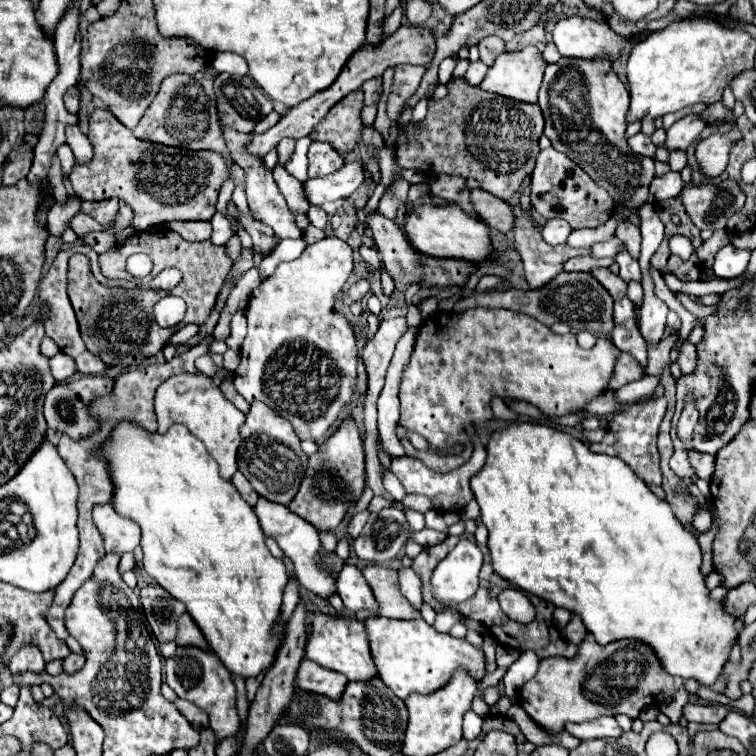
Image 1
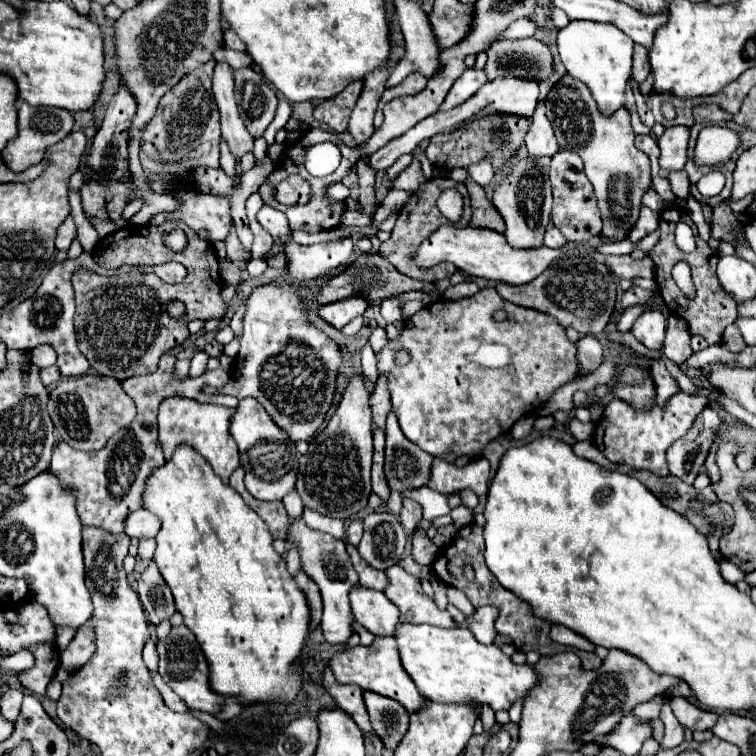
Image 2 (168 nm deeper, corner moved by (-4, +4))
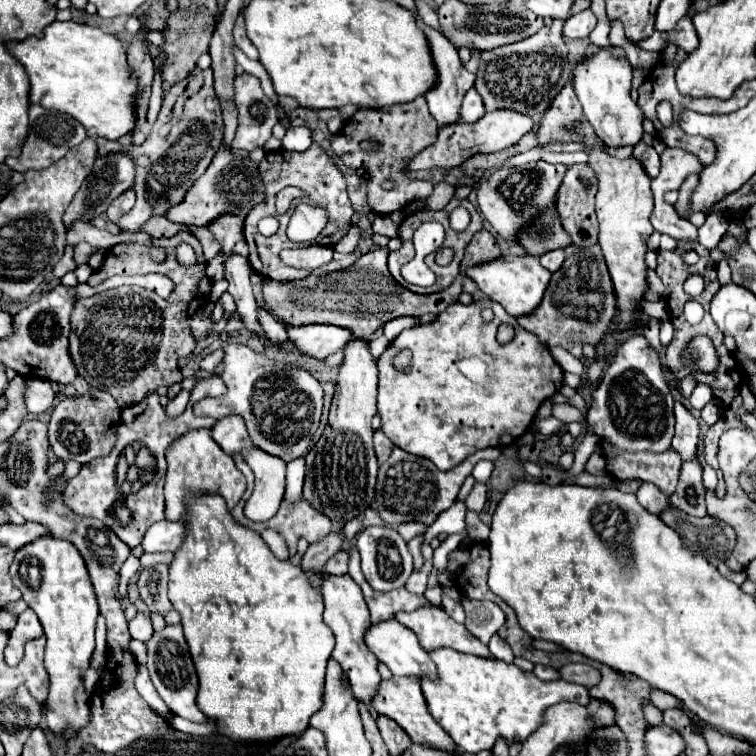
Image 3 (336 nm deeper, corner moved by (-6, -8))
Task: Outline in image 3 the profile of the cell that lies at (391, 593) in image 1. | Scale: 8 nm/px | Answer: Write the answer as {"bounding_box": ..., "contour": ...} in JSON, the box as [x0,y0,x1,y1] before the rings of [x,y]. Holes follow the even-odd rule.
{"bounding_box":[394,604,492,658],"contour":[[[426,604],[422,608],[416,608],[414,612],[398,612],[398,616],[394,616],[394,618],[418,636],[418,642],[424,650],[448,646],[458,652],[492,658],[486,644],[482,644],[478,638],[474,638],[464,628],[464,624],[454,622],[438,606]]]}

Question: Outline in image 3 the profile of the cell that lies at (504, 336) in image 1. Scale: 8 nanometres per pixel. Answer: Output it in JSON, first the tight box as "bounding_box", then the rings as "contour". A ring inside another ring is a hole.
{"bounding_box":[378,300,564,470],"contour":[[[478,300],[468,306],[454,302],[440,312],[434,322],[418,324],[400,332],[400,336],[392,340],[386,352],[378,358],[378,412],[382,416],[382,430],[394,444],[410,454],[432,460],[440,470],[450,470],[466,460],[466,456],[482,448],[514,444],[524,432],[528,432],[540,404],[554,396],[562,384],[564,372],[552,358],[550,350],[516,324],[516,320],[500,304],[494,304],[492,300]],[[482,308],[490,308],[494,312],[490,322],[484,322],[480,314]],[[504,322],[512,324],[516,330],[514,340],[508,344],[500,344],[496,340],[496,328]],[[402,348],[410,348],[414,352],[412,368],[406,374],[392,368],[392,358]]]}

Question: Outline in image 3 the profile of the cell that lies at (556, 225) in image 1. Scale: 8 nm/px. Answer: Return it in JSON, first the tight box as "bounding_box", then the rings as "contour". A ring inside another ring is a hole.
{"bounding_box":[540,250,564,272],"contour":[[[550,250],[550,252],[546,252],[546,254],[540,258],[540,264],[542,264],[544,268],[548,268],[550,272],[556,272],[556,270],[562,266],[562,262],[564,262],[564,252],[562,252],[562,250]]]}

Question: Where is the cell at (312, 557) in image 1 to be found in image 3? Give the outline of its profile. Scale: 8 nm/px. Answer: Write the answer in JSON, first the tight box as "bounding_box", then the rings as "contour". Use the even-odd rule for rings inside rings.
{"bounding_box":[322,574,380,708],"contour":[[[328,574],[322,580],[322,596],[324,596],[324,622],[326,622],[326,626],[330,626],[330,630],[336,636],[332,660],[336,660],[342,666],[342,670],[346,672],[354,696],[370,708],[370,700],[376,694],[380,674],[376,670],[378,658],[364,644],[364,630],[366,630],[366,626],[370,626],[370,612],[362,598],[362,590],[350,578],[350,574],[342,574],[342,576]]]}

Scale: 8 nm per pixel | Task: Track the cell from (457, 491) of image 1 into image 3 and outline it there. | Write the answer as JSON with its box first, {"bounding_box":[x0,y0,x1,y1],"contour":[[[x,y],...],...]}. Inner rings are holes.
{"bounding_box":[474,460,492,482],"contour":[[[488,460],[478,462],[476,468],[474,468],[474,480],[476,482],[486,482],[490,478],[490,472],[492,472],[492,462],[488,462]]]}

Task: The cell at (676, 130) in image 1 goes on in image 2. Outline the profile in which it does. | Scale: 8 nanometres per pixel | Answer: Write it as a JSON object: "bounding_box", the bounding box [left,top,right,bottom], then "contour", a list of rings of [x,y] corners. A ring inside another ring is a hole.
{"bounding_box":[658,126,690,170],"contour":[[[684,126],[668,128],[658,138],[658,146],[662,150],[660,168],[664,168],[664,170],[684,170],[684,164],[688,160],[688,138],[690,138],[690,130],[684,128]]]}

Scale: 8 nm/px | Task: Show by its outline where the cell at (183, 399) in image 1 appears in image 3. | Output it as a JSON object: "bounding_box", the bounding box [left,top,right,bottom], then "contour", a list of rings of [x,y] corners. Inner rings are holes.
{"bounding_box":[164,428,246,520],"contour":[[[200,428],[186,432],[174,440],[174,444],[166,450],[166,484],[164,484],[164,496],[166,496],[166,518],[168,520],[180,520],[184,514],[184,498],[190,492],[202,492],[210,494],[216,492],[224,496],[228,508],[232,510],[236,502],[242,498],[246,490],[246,478],[236,468],[232,456],[222,452],[222,448],[214,442],[210,436],[210,428]]]}

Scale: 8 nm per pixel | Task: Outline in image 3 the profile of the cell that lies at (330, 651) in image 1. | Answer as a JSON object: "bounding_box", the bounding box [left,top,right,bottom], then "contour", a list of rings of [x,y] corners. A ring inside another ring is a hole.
{"bounding_box":[374,676,456,752],"contour":[[[392,676],[390,680],[382,680],[382,684],[378,686],[378,696],[374,696],[374,708],[378,714],[396,720],[408,732],[412,742],[456,752],[456,744],[450,740],[448,732],[444,732],[444,728],[430,716],[426,700],[420,690],[420,682],[414,680],[414,676]]]}

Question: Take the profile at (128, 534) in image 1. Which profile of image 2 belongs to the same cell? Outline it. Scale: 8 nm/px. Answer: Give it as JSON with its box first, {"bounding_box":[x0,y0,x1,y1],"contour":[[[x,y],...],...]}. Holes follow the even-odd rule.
{"bounding_box":[126,510,160,540],"contour":[[[136,510],[136,512],[132,512],[132,516],[128,516],[128,520],[126,520],[126,534],[132,538],[132,536],[136,536],[136,538],[140,538],[140,540],[144,540],[144,538],[154,538],[156,534],[158,534],[158,530],[160,530],[160,518],[156,516],[156,514],[152,514],[152,512],[148,512],[148,510]]]}

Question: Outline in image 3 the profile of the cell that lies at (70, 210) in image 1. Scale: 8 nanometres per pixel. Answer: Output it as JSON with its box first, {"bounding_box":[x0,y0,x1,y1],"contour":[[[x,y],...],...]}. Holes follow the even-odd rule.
{"bounding_box":[54,246,78,278],"contour":[[[68,246],[66,248],[66,252],[64,252],[64,256],[60,258],[60,262],[54,266],[54,276],[56,278],[60,278],[60,276],[64,276],[66,272],[70,272],[70,270],[74,270],[78,264],[74,262],[74,248],[72,246]]]}

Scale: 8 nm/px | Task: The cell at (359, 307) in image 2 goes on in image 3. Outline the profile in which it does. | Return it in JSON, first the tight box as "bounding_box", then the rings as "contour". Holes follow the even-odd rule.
{"bounding_box":[288,324,354,358],"contour":[[[308,324],[298,328],[288,328],[288,338],[306,354],[316,358],[326,358],[336,350],[344,348],[344,344],[354,334],[348,328],[328,326],[328,324]]]}

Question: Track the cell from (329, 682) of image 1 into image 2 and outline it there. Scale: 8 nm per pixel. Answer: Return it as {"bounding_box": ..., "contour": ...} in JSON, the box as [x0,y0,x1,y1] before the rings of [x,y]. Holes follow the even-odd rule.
{"bounding_box":[324,668,376,736],"contour":[[[326,668],[326,674],[324,674],[324,688],[330,692],[330,696],[336,700],[336,704],[352,716],[352,720],[360,726],[362,732],[376,736],[376,732],[372,730],[370,720],[368,720],[366,704],[364,704],[364,698],[362,698],[364,690],[362,690],[360,686],[338,682],[338,680],[334,678],[334,674]]]}

